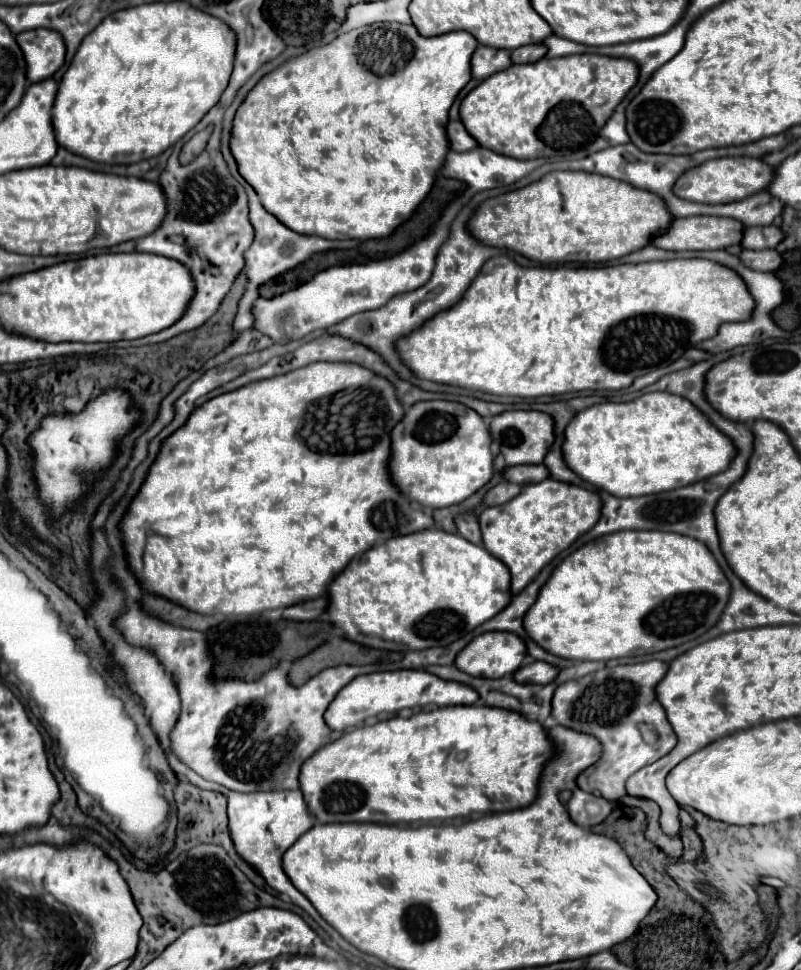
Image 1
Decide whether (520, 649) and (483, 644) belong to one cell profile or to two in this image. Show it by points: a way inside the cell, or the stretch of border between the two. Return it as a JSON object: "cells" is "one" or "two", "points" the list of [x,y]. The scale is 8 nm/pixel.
{"cells":"one","points":[[483,653]]}

